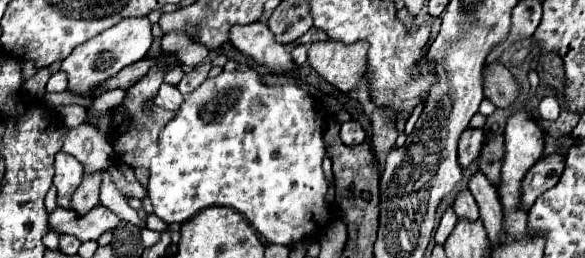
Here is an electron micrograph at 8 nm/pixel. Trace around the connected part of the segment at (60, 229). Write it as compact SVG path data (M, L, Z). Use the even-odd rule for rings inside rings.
M103 205L93 207L85 215L77 215L73 209L57 207L49 213L49 227L57 233L67 233L77 237L79 241L99 239L101 233L113 231L119 225L119 217L109 213Z

